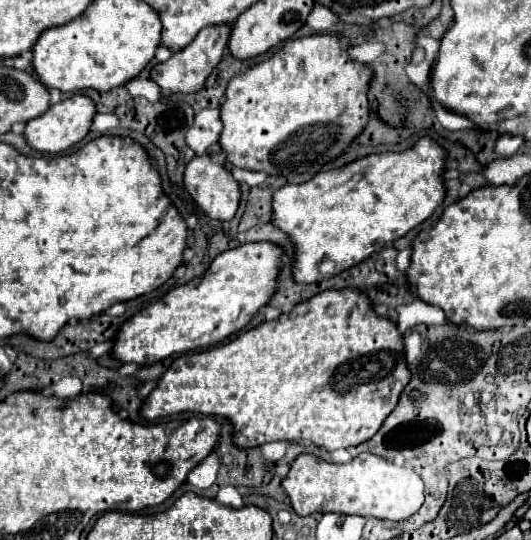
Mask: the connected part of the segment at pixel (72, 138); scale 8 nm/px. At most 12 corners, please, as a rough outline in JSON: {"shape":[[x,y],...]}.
{"shape":[[76,94],[26,122],[38,152],[58,154],[88,134],[94,102]]}

